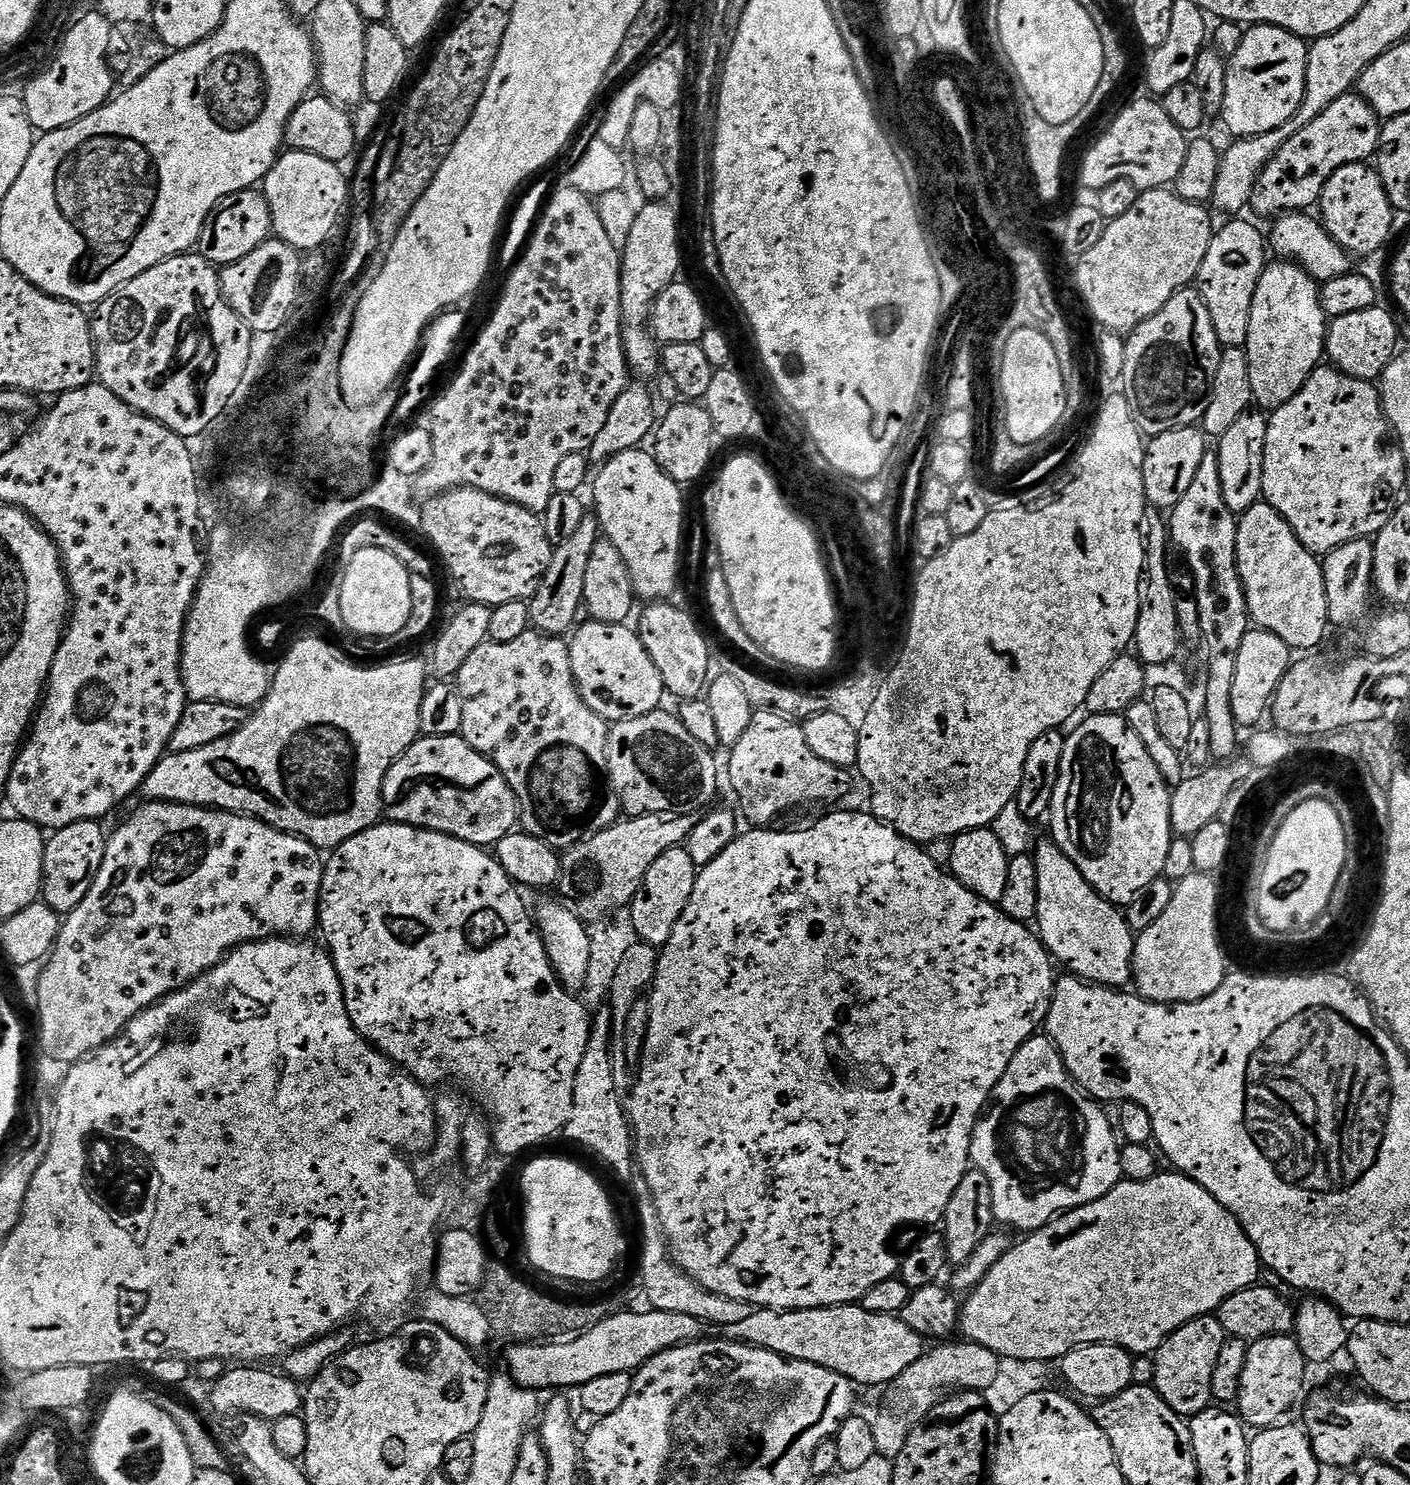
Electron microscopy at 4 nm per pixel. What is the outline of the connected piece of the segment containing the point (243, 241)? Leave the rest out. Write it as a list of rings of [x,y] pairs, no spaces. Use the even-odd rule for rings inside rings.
[[[263,191],[235,192],[222,198],[222,202],[218,202],[218,206],[214,206],[214,210],[206,218],[200,235],[198,252],[213,266],[233,264],[238,262],[238,258],[246,258],[250,250],[257,248],[262,241],[272,235],[270,206],[266,202]]]

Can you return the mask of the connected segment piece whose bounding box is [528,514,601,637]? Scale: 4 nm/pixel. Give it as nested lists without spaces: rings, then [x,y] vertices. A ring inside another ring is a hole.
[[[586,514],[582,518],[578,530],[574,530],[574,534],[570,534],[570,538],[566,538],[566,542],[553,547],[550,566],[528,604],[532,619],[531,627],[535,631],[545,632],[547,636],[559,637],[573,631],[574,613],[584,602],[586,565],[590,562],[590,550],[594,550],[600,535],[600,521],[596,519],[595,515]]]

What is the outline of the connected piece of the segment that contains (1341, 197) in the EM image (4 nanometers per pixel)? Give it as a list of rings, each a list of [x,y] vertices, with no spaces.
[[[1367,163],[1342,166],[1326,182],[1320,195],[1318,216],[1325,230],[1353,257],[1372,256],[1392,232],[1392,202],[1384,189],[1379,171]]]

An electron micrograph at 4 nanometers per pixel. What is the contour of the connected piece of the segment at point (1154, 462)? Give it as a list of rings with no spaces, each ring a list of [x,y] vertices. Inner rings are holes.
[[[1182,426],[1174,430],[1157,432],[1147,441],[1142,462],[1142,486],[1144,499],[1153,508],[1170,510],[1186,494],[1202,463],[1202,458],[1210,450],[1210,440],[1203,427]]]

